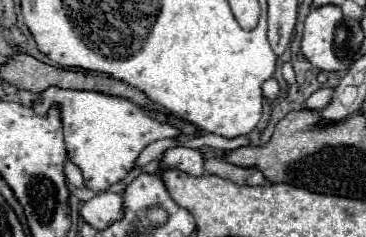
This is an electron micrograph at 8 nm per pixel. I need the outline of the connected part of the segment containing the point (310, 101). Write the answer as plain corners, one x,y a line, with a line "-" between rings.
319,88
317,92
313,92
313,94
307,98
305,108
321,110
321,108
331,100
331,94
333,94
333,88

